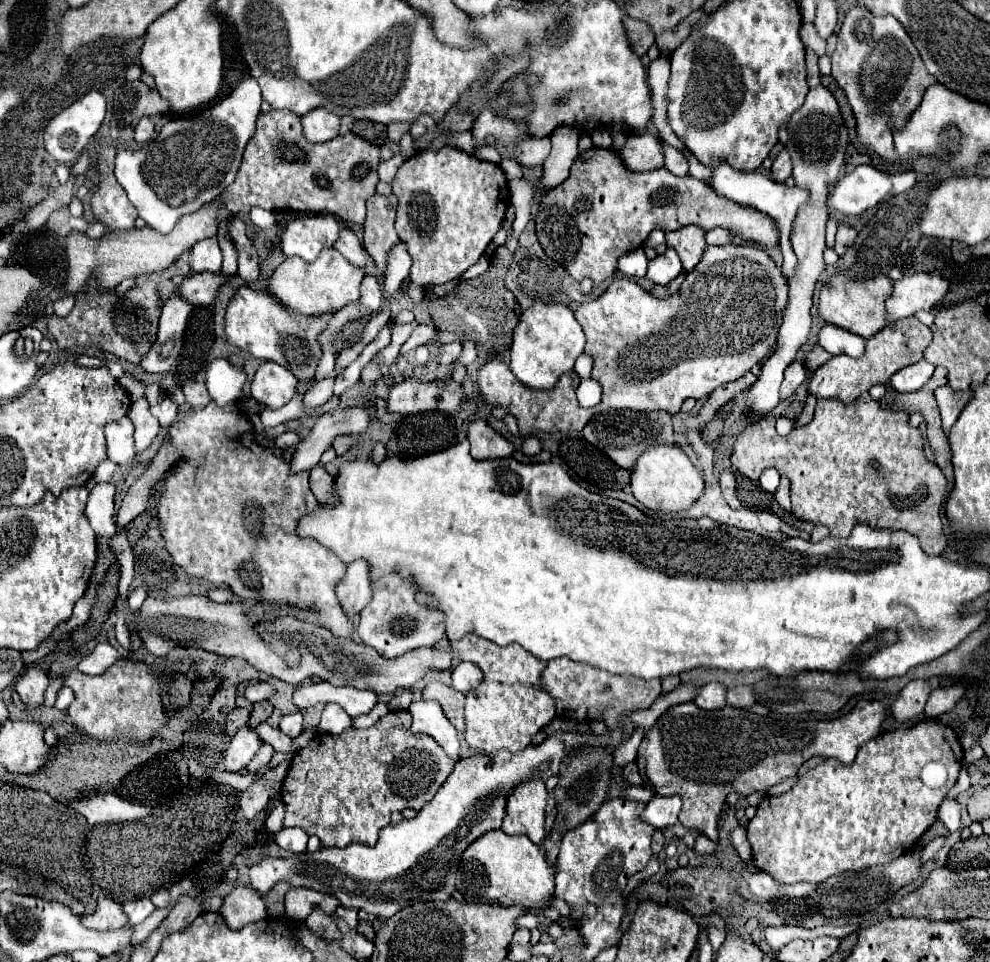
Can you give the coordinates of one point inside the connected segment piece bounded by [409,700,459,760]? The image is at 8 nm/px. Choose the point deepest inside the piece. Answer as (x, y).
(428, 717)

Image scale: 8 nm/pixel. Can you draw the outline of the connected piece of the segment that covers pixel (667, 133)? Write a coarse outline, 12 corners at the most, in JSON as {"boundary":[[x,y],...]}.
{"boundary":[[669,58],[649,64],[647,80],[661,140],[685,152],[667,124]]}

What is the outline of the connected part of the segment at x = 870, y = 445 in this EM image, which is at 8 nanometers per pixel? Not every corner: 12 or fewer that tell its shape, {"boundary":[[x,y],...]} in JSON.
{"boundary":[[819,398],[763,416],[731,466],[789,476],[793,516],[947,546],[947,484],[907,412]]}

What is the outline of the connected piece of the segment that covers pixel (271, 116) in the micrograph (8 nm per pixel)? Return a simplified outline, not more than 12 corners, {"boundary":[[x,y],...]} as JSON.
{"boundary":[[289,110],[259,114],[235,216],[333,214],[363,224],[379,148],[351,132],[307,142]]}

